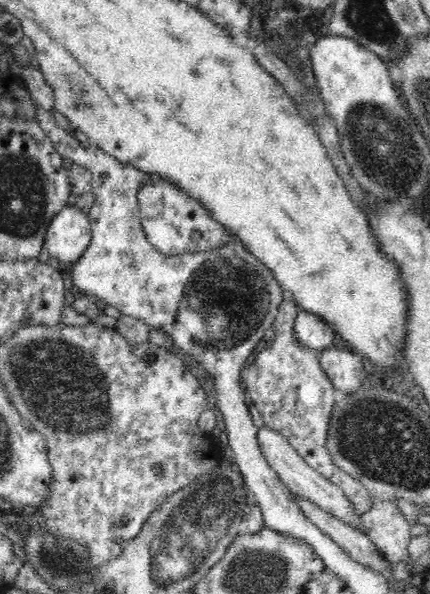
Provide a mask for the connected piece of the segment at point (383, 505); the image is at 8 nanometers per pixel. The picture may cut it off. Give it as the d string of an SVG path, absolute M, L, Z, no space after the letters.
M373 499L372 507L361 517L362 531L392 564L408 559L411 525L394 501Z

